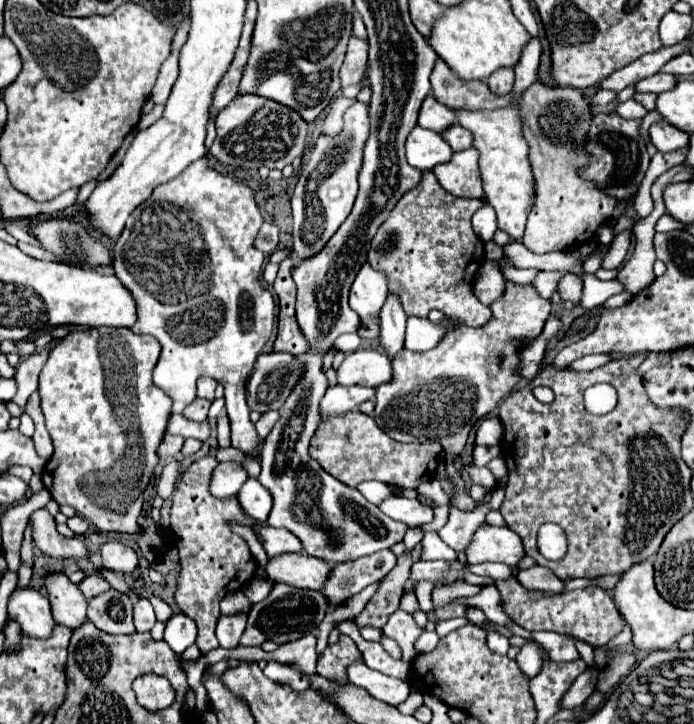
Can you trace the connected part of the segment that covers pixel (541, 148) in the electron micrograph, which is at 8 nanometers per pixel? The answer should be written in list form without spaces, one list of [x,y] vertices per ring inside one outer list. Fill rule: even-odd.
[[[535,81],[521,97],[521,121],[523,121],[523,135],[531,147],[531,167],[535,173],[537,189],[535,189],[535,205],[529,213],[523,245],[535,253],[549,253],[549,251],[565,251],[575,247],[577,243],[585,243],[595,237],[597,229],[611,219],[615,209],[615,197],[603,195],[595,183],[581,177],[583,167],[591,163],[591,157],[585,151],[587,145],[587,131],[591,127],[593,111],[591,101],[583,95],[583,91],[575,87],[555,87]]]

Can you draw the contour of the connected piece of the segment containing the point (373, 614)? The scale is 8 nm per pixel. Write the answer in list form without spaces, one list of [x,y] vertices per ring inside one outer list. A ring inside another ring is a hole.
[[[417,544],[409,554],[403,554],[397,559],[396,566],[379,583],[379,589],[365,605],[363,613],[355,619],[359,627],[375,625],[383,627],[395,610],[399,608],[403,586],[409,579],[410,569],[416,561],[420,560],[422,546]]]

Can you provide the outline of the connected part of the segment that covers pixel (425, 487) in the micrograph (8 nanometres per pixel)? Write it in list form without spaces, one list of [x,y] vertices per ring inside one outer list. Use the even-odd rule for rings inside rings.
[[[437,479],[433,481],[427,481],[427,483],[421,483],[417,487],[417,493],[419,495],[427,495],[427,499],[431,501],[431,507],[439,507],[443,503],[449,503],[449,497],[447,493],[441,489],[441,483]]]

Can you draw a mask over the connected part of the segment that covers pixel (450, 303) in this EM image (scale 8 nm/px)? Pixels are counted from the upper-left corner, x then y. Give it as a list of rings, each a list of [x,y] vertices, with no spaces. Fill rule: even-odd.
[[[433,171],[423,173],[423,183],[419,187],[413,187],[399,199],[391,215],[383,221],[379,227],[377,235],[371,241],[371,249],[367,255],[367,261],[371,267],[377,267],[387,273],[389,277],[389,291],[399,295],[401,305],[407,315],[417,315],[417,317],[427,317],[431,309],[439,309],[449,317],[457,317],[463,321],[467,327],[483,327],[485,323],[491,321],[491,309],[479,303],[479,299],[473,293],[473,279],[477,269],[481,267],[479,263],[485,261],[485,251],[483,251],[483,241],[475,235],[471,227],[471,217],[473,213],[483,207],[485,201],[479,199],[459,199],[437,183]]]

